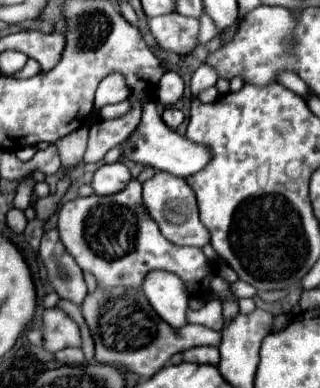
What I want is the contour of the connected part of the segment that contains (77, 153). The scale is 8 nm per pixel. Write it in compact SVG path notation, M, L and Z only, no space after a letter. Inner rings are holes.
M80 127L54 143L62 161L62 171L68 171L82 161L86 143L88 143L88 127Z

